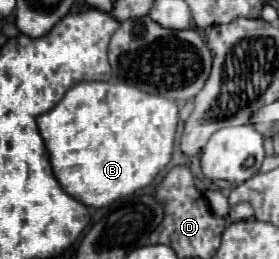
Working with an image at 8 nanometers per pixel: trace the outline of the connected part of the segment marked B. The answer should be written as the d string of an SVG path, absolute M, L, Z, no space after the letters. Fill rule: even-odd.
M84 81L66 91L60 103L38 117L62 189L88 207L106 207L150 185L170 163L178 129L178 103L126 83Z

